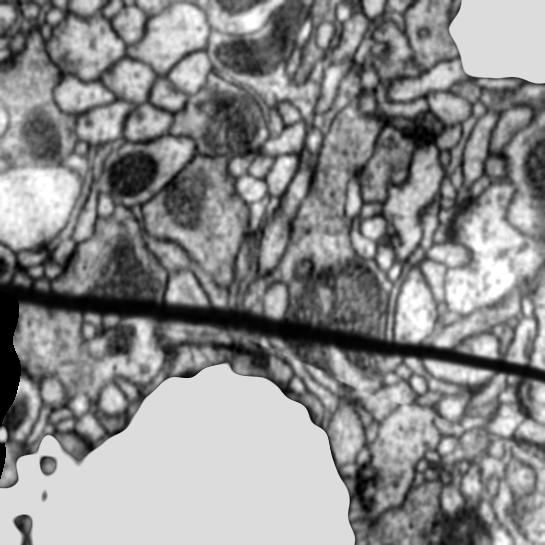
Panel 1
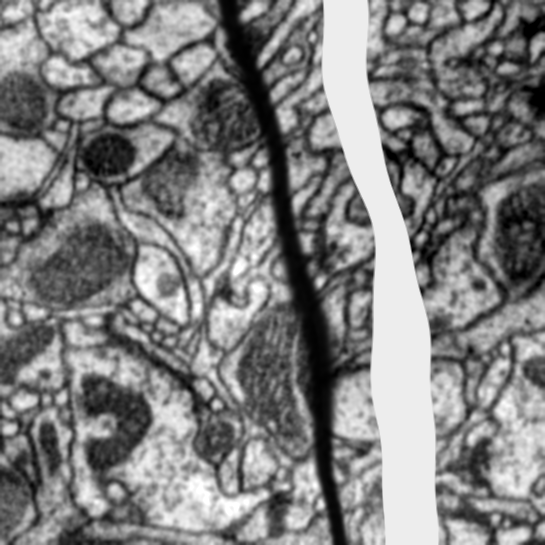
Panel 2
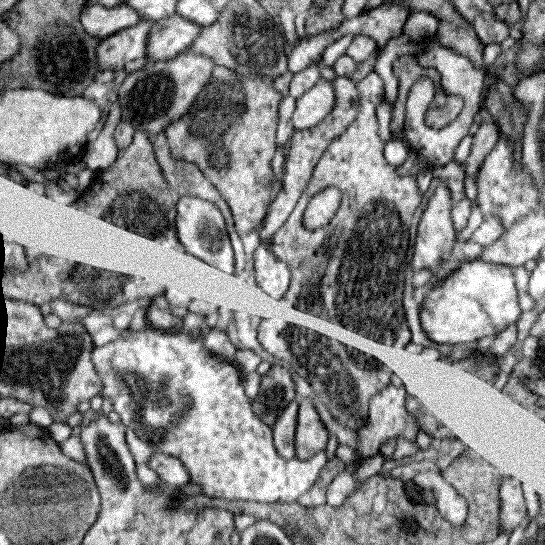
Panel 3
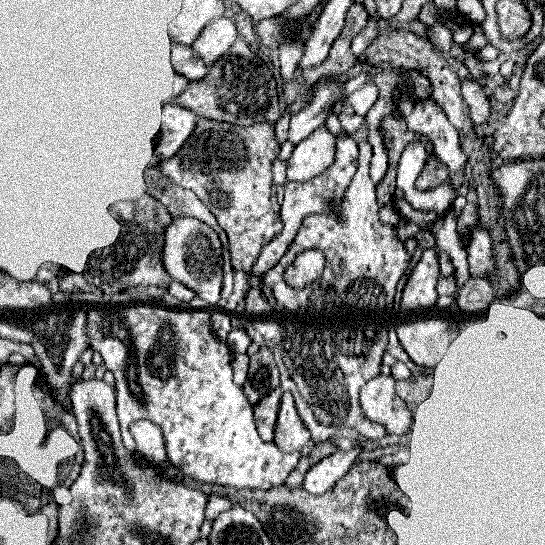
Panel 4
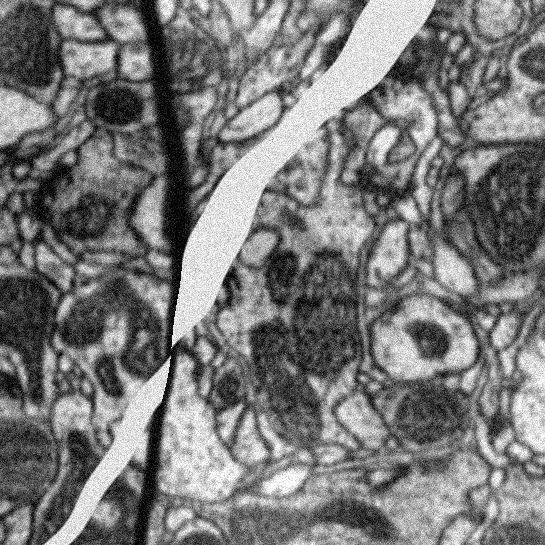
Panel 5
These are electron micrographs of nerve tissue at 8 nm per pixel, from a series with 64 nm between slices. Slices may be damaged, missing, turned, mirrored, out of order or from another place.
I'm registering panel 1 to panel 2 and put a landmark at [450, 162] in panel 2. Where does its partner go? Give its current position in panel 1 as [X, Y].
[456, 130]

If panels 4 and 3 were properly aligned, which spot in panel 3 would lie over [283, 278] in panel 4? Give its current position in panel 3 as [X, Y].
[292, 233]

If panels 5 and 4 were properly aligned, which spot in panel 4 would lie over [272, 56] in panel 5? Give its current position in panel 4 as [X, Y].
[320, 82]

